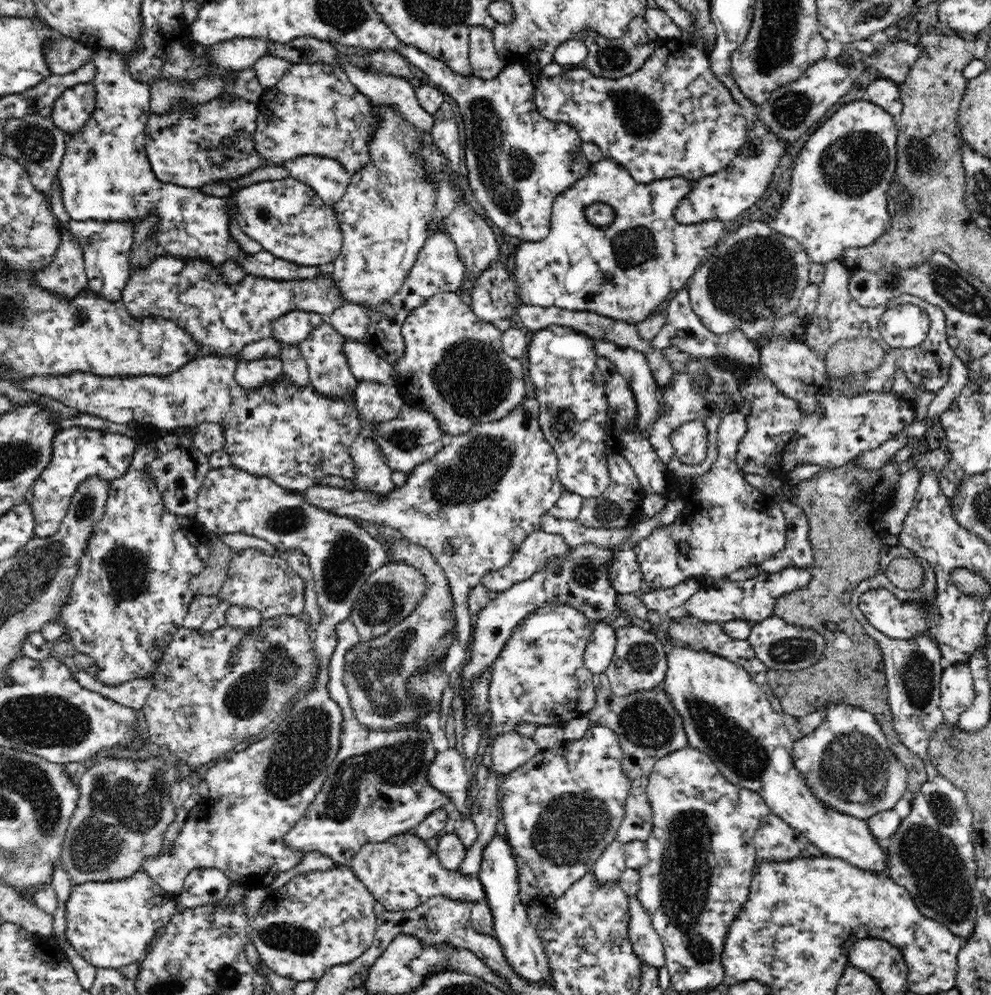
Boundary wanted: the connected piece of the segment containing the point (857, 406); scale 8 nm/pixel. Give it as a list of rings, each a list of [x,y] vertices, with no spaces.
[[[761,371],[750,380],[750,384],[746,386],[746,394],[744,397],[752,402],[752,414],[747,418],[747,432],[746,435],[742,438],[737,450],[737,465],[739,468],[746,472],[747,474],[759,474],[760,476],[773,477],[780,476],[780,474],[784,474],[784,472],[788,472],[788,470],[792,470],[792,468],[796,467],[798,464],[819,464],[819,466],[823,467],[839,467],[843,466],[848,462],[848,460],[856,459],[864,450],[873,451],[875,448],[878,448],[880,444],[886,443],[891,439],[894,439],[902,430],[910,425],[912,425],[915,420],[915,406],[913,406],[913,402],[910,399],[902,398],[900,395],[893,393],[892,391],[887,393],[879,393],[879,392],[867,392],[862,396],[842,396],[842,393],[831,393],[830,396],[826,396],[826,390],[823,391],[823,396],[819,397],[819,404],[816,405],[814,410],[811,410],[810,413],[802,412],[799,409],[799,404],[797,401],[792,400],[790,397],[784,396],[780,389],[775,386],[772,380],[769,380]]]

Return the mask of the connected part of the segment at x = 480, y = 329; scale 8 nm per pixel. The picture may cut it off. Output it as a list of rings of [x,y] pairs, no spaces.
[[[441,292],[435,294],[434,296],[428,297],[422,306],[412,308],[412,310],[408,312],[408,316],[404,318],[400,332],[402,335],[402,356],[400,356],[397,362],[391,364],[395,372],[397,372],[398,377],[394,386],[398,389],[403,403],[406,406],[409,405],[411,408],[426,409],[426,411],[436,417],[439,425],[442,425],[443,434],[446,435],[447,441],[455,436],[462,436],[462,433],[470,432],[476,424],[490,424],[490,422],[497,421],[509,415],[510,412],[518,408],[520,404],[524,404],[524,400],[527,399],[521,362],[519,362],[516,357],[510,357],[509,354],[506,354],[506,351],[500,346],[502,331],[494,327],[492,323],[478,320],[469,302],[464,302],[455,292]]]

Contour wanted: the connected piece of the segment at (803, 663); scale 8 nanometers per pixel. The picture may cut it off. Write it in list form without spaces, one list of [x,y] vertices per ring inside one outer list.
[[[772,615],[755,623],[747,642],[755,650],[756,656],[769,668],[780,670],[800,670],[816,664],[825,652],[826,642],[813,628],[788,624],[779,616]]]

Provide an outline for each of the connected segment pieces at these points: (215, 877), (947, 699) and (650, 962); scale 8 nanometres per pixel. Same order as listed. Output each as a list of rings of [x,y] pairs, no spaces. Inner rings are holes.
[[[195,869],[185,879],[177,898],[182,906],[189,908],[218,904],[225,898],[230,883],[225,874],[217,869]]]
[[[966,661],[943,665],[939,685],[939,707],[945,723],[956,724],[959,716],[972,706],[975,699],[971,668]]]
[[[630,898],[628,924],[628,939],[634,953],[638,955],[643,965],[654,968],[665,966],[665,952],[662,939],[651,924],[650,916],[644,911],[641,904]]]

